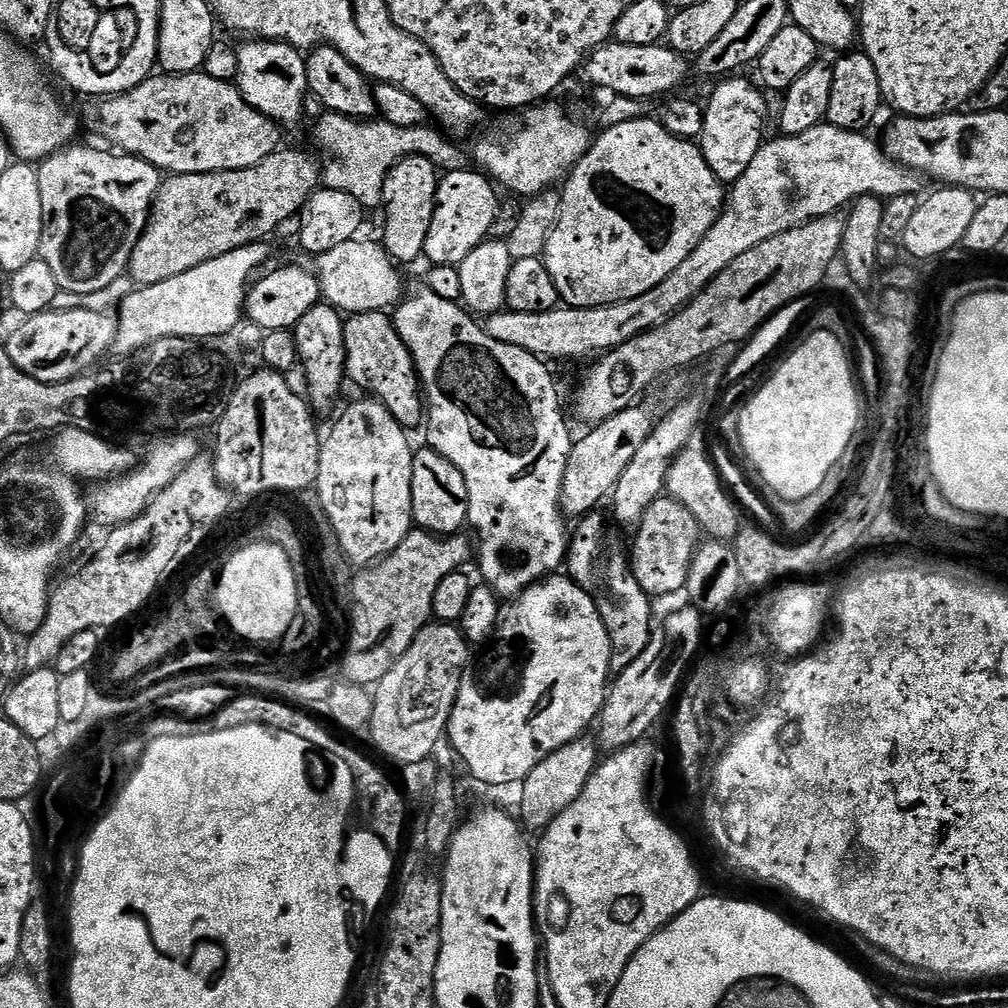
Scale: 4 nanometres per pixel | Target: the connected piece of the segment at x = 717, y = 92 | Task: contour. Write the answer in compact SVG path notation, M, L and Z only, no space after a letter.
M724 78L706 101L704 125L698 139L700 153L706 158L710 170L721 184L731 186L742 174L746 174L746 166L754 162L754 154L758 154L760 145L765 143L764 136L764 96L755 83L738 78Z

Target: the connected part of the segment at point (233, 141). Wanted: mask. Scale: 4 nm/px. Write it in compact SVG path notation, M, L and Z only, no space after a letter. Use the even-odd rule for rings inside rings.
M202 70L179 74L153 74L136 89L99 101L100 109L88 108L84 116L90 123L100 120L100 128L117 144L121 153L150 162L164 174L202 174L242 170L262 162L281 147L281 125L254 110L242 98L235 83L210 78Z

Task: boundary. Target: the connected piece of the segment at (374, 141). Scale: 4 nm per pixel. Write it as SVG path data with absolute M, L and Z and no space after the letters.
M330 111L320 115L314 128L314 138L337 161L330 163L325 172L323 169L321 183L325 188L341 190L342 193L358 198L359 204L366 210L379 209L383 205L384 184L389 170L406 157L425 157L446 174L462 172L469 167L469 155L450 144L441 131L428 128L429 125L400 127L383 118L365 121Z

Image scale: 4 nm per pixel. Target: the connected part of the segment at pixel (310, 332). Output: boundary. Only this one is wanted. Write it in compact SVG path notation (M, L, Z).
M315 304L298 322L294 329L298 354L302 361L302 372L308 375L307 399L317 413L328 412L340 396L340 387L346 384L346 344L344 342L345 317L337 312L331 304Z

